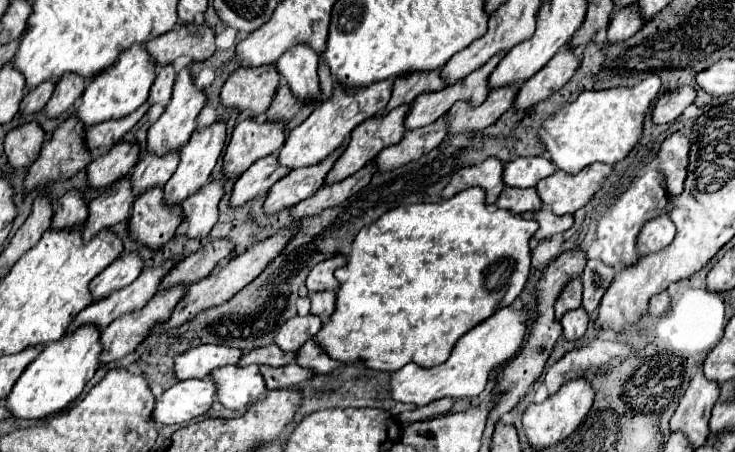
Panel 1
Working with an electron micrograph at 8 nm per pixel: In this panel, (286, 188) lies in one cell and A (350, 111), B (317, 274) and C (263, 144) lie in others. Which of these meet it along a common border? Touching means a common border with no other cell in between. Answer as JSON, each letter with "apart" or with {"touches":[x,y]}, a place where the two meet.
{"A":{"touches":[316,164]},"B":"apart","C":"apart"}

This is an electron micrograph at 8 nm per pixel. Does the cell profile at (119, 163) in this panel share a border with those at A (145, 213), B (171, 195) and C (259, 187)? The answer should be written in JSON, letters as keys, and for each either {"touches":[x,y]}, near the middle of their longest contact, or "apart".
{"A":"apart","B":"apart","C":"apart"}

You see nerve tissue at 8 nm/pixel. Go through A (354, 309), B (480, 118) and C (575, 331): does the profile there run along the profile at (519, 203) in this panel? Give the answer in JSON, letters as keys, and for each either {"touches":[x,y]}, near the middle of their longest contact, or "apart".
{"A":{"touches":[508,209]},"B":"apart","C":"apart"}

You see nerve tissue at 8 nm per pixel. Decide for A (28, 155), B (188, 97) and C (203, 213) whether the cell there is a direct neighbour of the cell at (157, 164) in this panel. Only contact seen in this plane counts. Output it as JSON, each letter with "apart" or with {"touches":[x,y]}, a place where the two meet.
{"A":"apart","B":{"touches":[161,155]},"C":"apart"}

